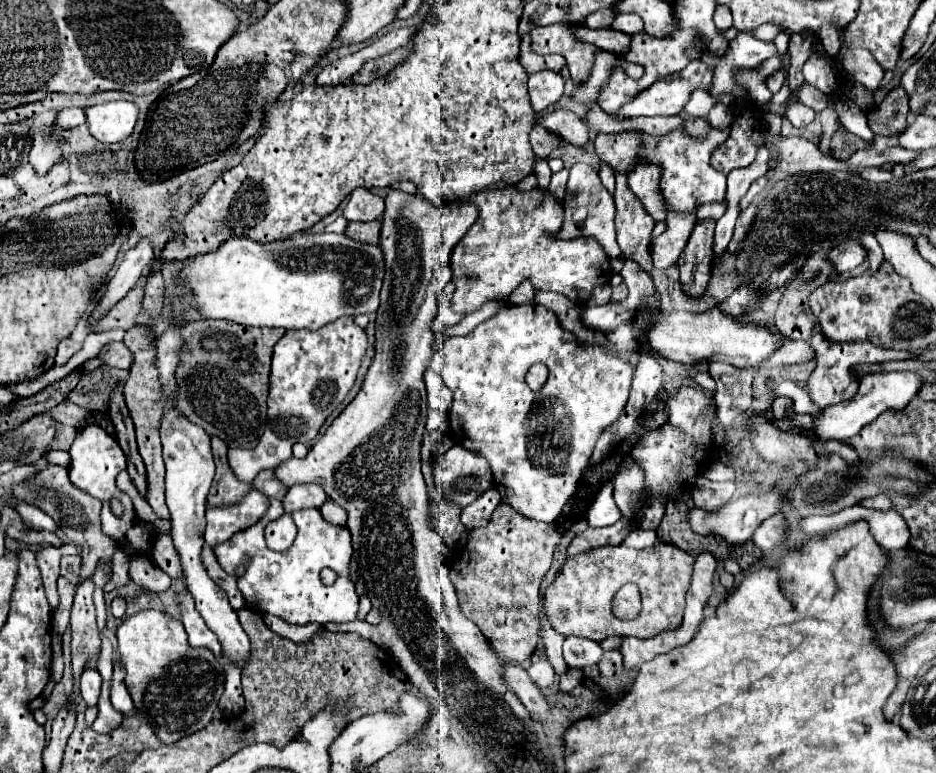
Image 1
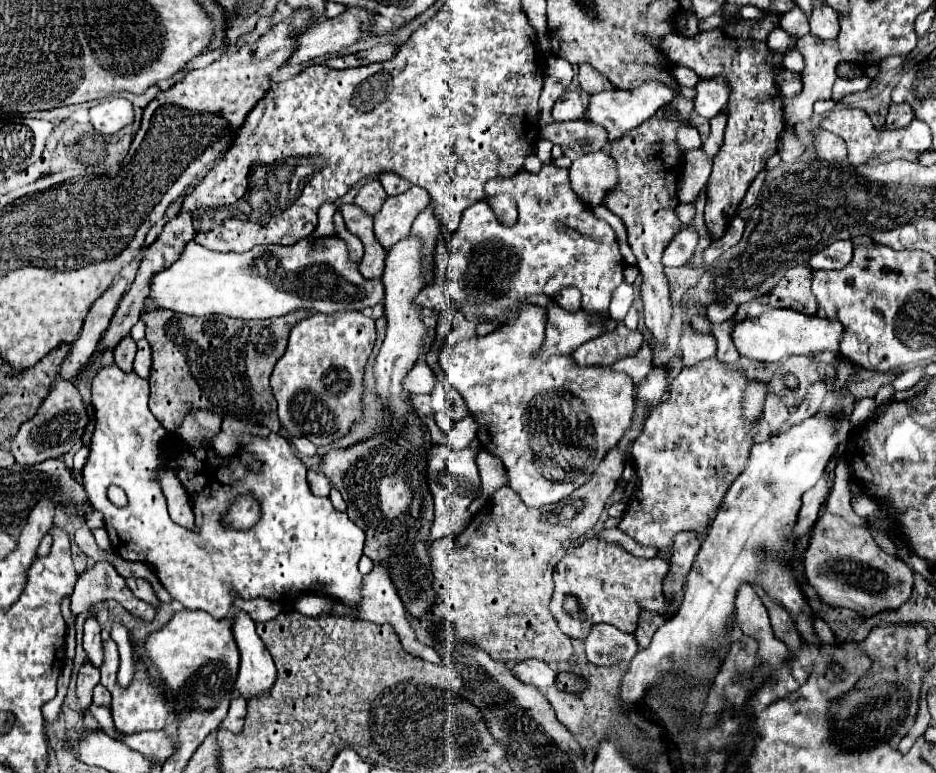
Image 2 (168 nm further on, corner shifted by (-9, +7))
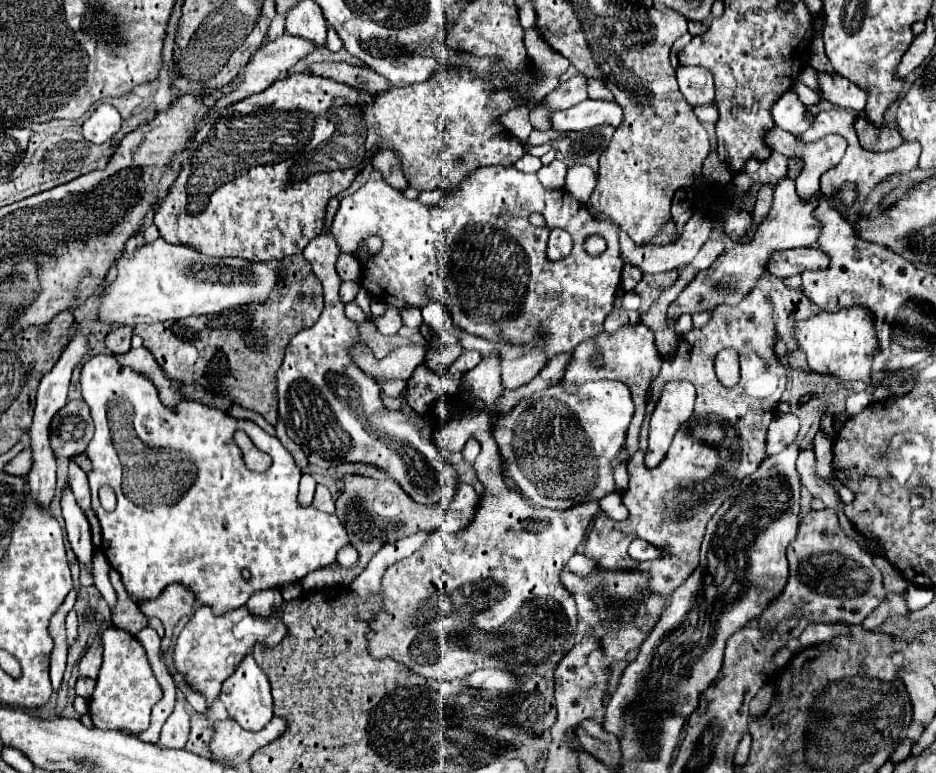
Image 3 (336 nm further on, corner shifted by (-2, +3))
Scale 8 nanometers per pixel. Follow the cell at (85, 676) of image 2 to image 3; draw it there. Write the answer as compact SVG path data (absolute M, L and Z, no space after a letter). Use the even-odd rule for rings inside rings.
M97 635L91 649L87 649L87 653L79 661L79 677L97 679L99 667L101 667L101 643L99 643L99 635Z

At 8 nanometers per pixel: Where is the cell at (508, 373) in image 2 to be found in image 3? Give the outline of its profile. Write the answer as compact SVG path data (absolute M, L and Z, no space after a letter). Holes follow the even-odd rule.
M489 355L487 359L481 359L481 363L477 367L473 367L471 371L467 371L463 375L463 381L469 385L469 389L479 399L483 399L485 407L491 409L491 413L495 415L491 433L503 455L503 477L511 479L519 487L519 491L525 499L529 499L531 503L535 503L539 507L563 511L567 507L573 507L577 503L589 501L589 499L601 499L607 493L615 491L613 461L625 443L627 427L633 417L633 401L631 401L631 395L629 395L629 389L625 383L595 381L595 383L577 385L577 393L573 395L573 397L577 397L577 401L575 403L573 403L573 399L567 401L567 405L571 409L541 409L541 405L539 405L541 399L527 397L527 399L521 399L511 411L499 413L495 409L495 403L499 401L501 393L505 391L503 383L499 383L499 355Z

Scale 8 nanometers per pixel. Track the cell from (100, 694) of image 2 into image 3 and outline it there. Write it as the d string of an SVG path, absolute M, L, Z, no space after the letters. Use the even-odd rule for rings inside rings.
M77 679L77 685L75 685L75 693L77 695L81 695L85 699L91 699L93 689L95 689L95 681L93 679Z

